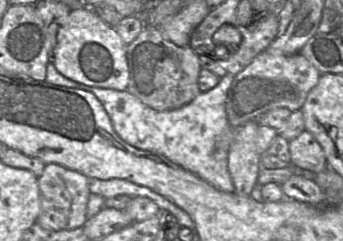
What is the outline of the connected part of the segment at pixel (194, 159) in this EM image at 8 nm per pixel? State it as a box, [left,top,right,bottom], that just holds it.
[45,63,235,192]

